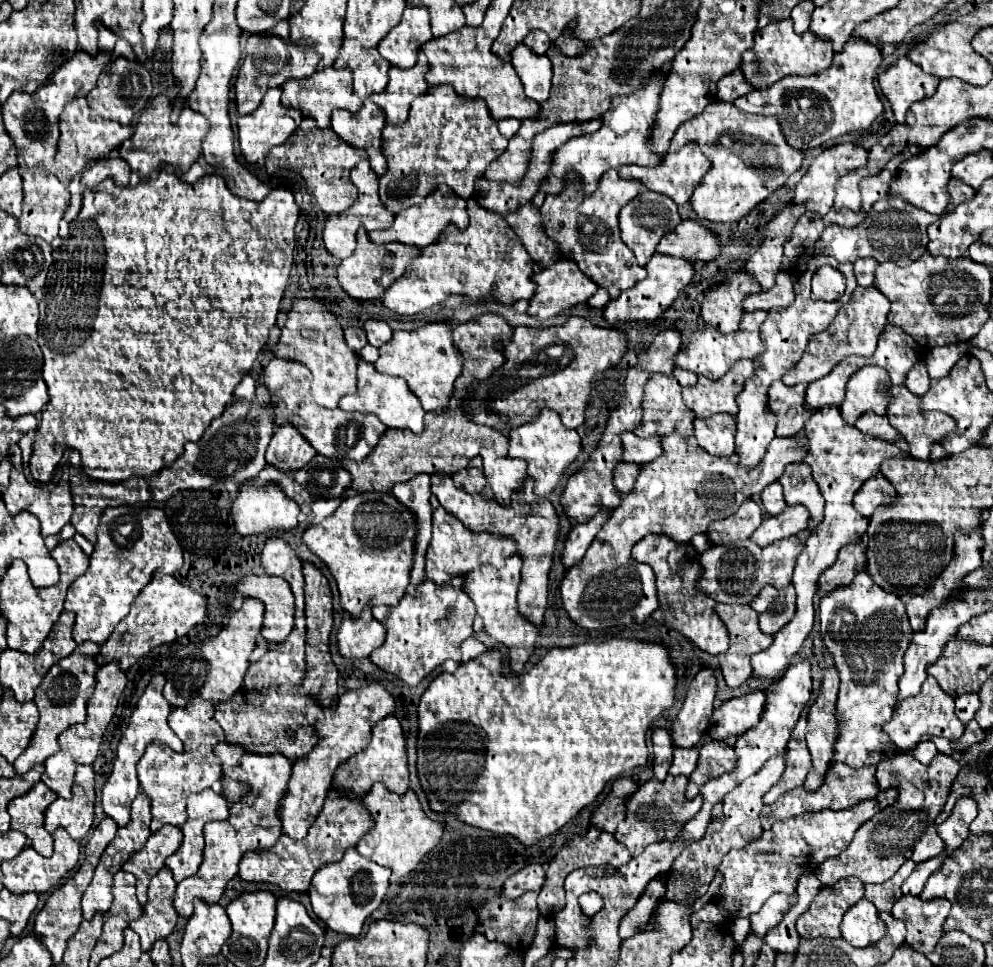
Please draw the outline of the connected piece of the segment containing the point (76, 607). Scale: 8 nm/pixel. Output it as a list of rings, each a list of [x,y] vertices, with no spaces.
[[[106,508],[100,516],[90,568],[74,580],[64,600],[64,608],[76,612],[72,632],[76,644],[86,640],[102,644],[112,634],[114,626],[128,614],[132,600],[140,594],[144,584],[148,584],[152,572],[156,568],[166,568],[168,574],[174,574],[182,568],[182,564],[182,546],[162,508]]]

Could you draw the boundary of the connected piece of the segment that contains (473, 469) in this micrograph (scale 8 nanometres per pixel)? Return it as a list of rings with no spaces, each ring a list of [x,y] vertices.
[[[480,456],[472,458],[464,472],[454,474],[454,482],[464,492],[478,494],[486,486],[486,482],[482,478],[482,458]]]

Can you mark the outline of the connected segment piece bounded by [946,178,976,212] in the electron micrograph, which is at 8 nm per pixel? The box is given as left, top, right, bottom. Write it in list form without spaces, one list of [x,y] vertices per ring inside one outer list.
[[[952,178],[948,182],[948,194],[950,194],[950,202],[948,202],[948,210],[946,212],[952,212],[958,204],[962,204],[962,202],[970,200],[972,196],[976,196],[976,190],[972,186],[968,186],[966,182]]]

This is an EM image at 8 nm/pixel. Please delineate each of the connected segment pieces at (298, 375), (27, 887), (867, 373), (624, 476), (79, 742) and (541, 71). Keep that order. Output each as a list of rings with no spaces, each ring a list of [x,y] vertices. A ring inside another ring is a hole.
[[[274,356],[270,360],[270,364],[264,370],[264,384],[270,388],[270,394],[272,394],[276,424],[284,424],[284,422],[296,424],[302,436],[316,448],[316,452],[324,456],[334,456],[338,460],[342,458],[364,460],[376,448],[380,436],[388,428],[374,414],[344,412],[340,408],[328,410],[318,406],[310,394],[310,378],[312,378],[312,372],[302,362],[286,360],[280,356]]]
[[[58,828],[54,832],[54,854],[52,854],[52,858],[44,858],[34,848],[26,846],[24,852],[20,852],[20,856],[2,862],[4,886],[10,892],[14,892],[14,894],[26,894],[26,892],[40,894],[40,892],[48,892],[48,890],[52,890],[58,884],[58,880],[62,880],[66,876],[68,870],[72,870],[76,866],[78,856],[80,856],[78,842],[74,838],[70,838],[70,834],[64,828]]]
[[[864,366],[856,374],[850,376],[848,388],[846,388],[846,398],[840,406],[842,418],[848,424],[854,424],[858,416],[864,412],[872,410],[876,414],[884,414],[884,396],[876,392],[880,384],[888,384],[888,374],[876,366]]]
[[[620,462],[616,466],[616,472],[614,472],[614,484],[616,488],[620,488],[620,492],[628,494],[632,488],[634,488],[634,482],[638,478],[638,472],[640,472],[640,466],[636,463]]]
[[[108,662],[100,668],[100,672],[96,674],[96,692],[90,696],[88,700],[88,718],[84,724],[74,724],[72,728],[66,728],[60,736],[58,736],[58,744],[60,744],[60,750],[52,756],[46,758],[44,766],[44,776],[42,776],[42,782],[54,790],[60,798],[70,798],[72,796],[72,782],[74,782],[74,772],[76,772],[76,766],[78,764],[92,764],[98,756],[98,750],[100,750],[100,742],[102,742],[102,734],[108,726],[108,722],[112,720],[114,712],[116,712],[116,706],[118,706],[118,698],[120,694],[124,692],[126,684],[128,684],[128,678],[126,674],[120,670],[120,664],[118,662]]]
[[[518,44],[512,50],[512,66],[516,68],[524,88],[526,96],[544,102],[550,92],[552,82],[552,62],[546,54],[536,54],[526,44]]]

